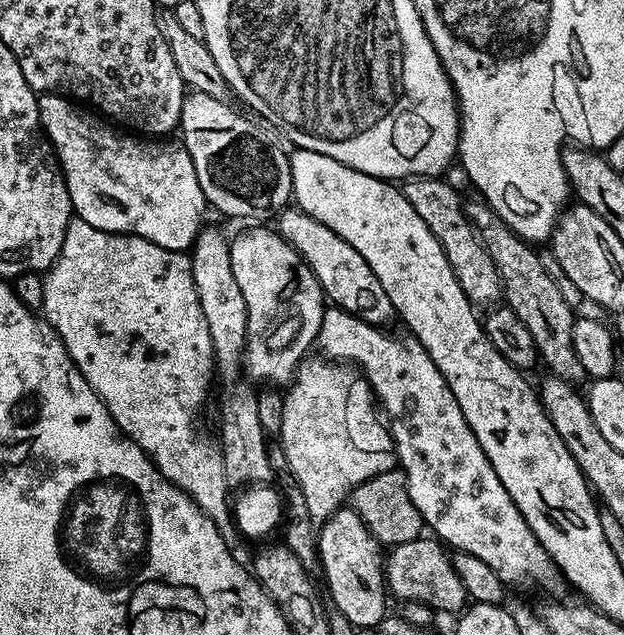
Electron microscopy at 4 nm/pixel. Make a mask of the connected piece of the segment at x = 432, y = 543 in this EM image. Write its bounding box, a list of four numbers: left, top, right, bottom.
[385,536,468,615]

